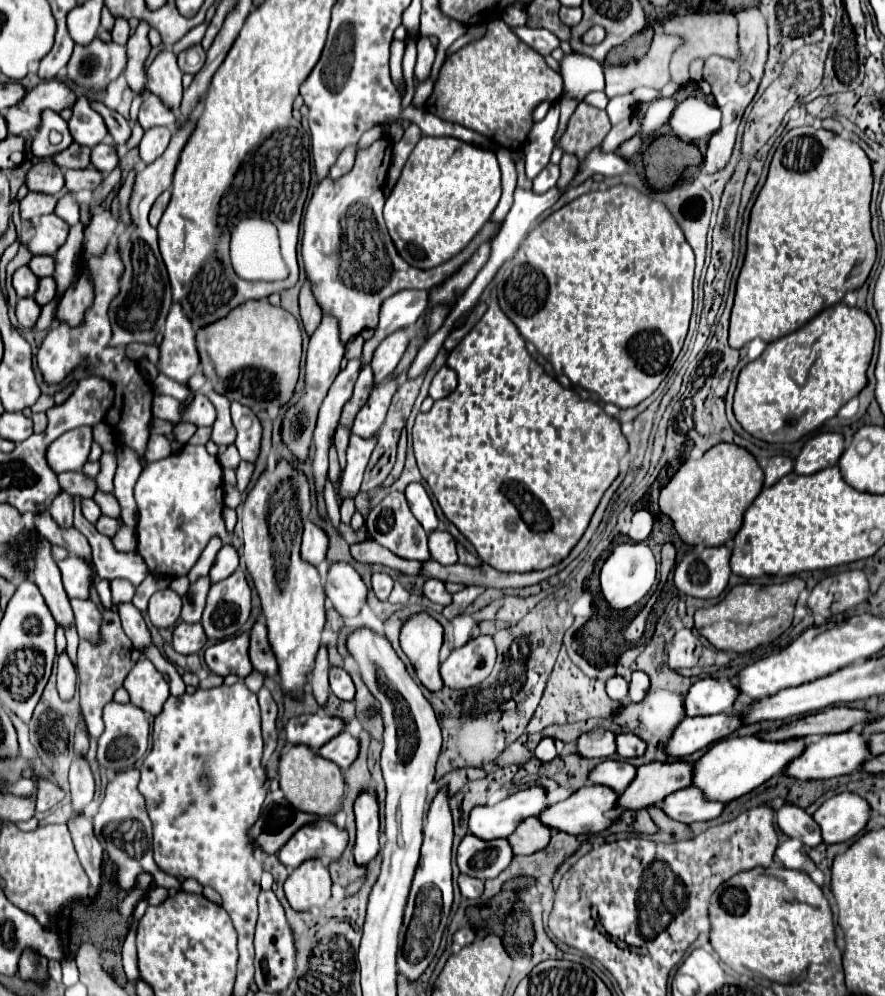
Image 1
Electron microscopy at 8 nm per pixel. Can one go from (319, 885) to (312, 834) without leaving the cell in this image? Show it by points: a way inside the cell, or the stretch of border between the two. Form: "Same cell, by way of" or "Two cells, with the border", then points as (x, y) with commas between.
Two cells, with the border (290, 870), (298, 868), (298, 866), (306, 862), (306, 860), (320, 859), (326, 864)

